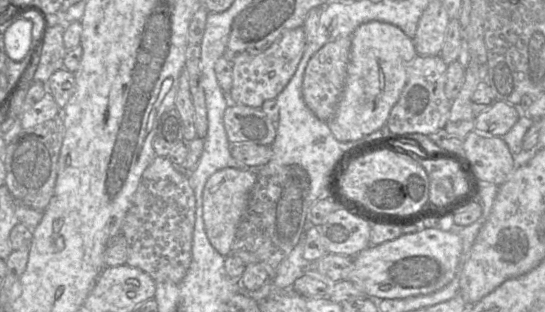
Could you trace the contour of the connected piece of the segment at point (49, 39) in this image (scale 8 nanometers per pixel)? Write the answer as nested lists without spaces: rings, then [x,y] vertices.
[[[48,23],[42,37],[38,40],[39,60],[33,82],[47,84],[54,72],[64,68],[64,58],[67,53],[63,41],[64,31],[65,27],[62,24]]]

